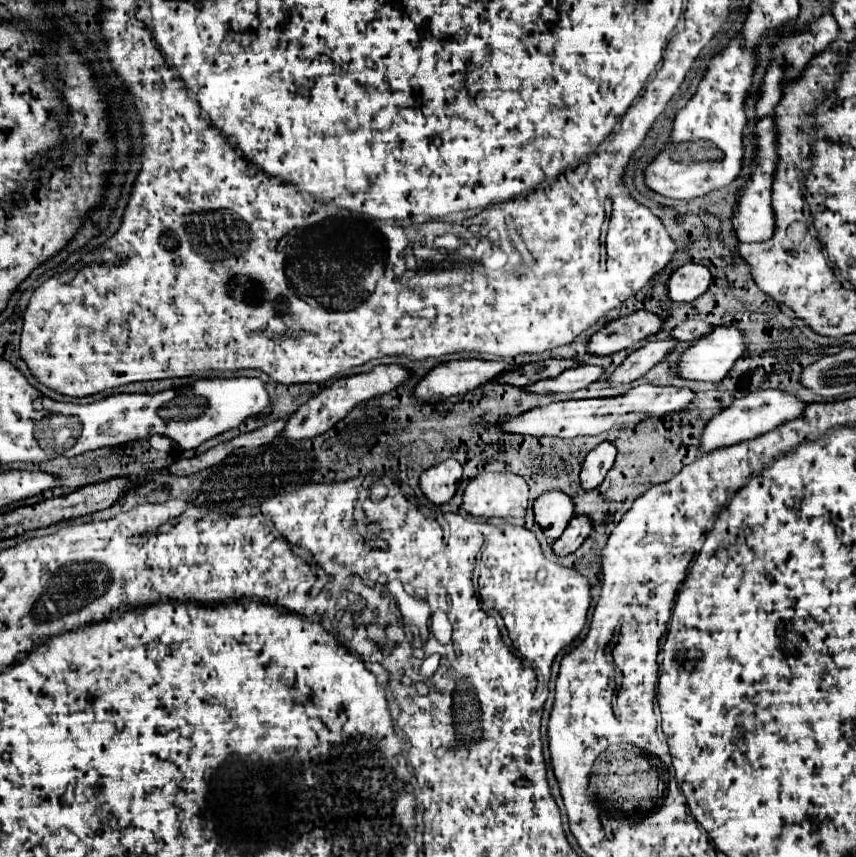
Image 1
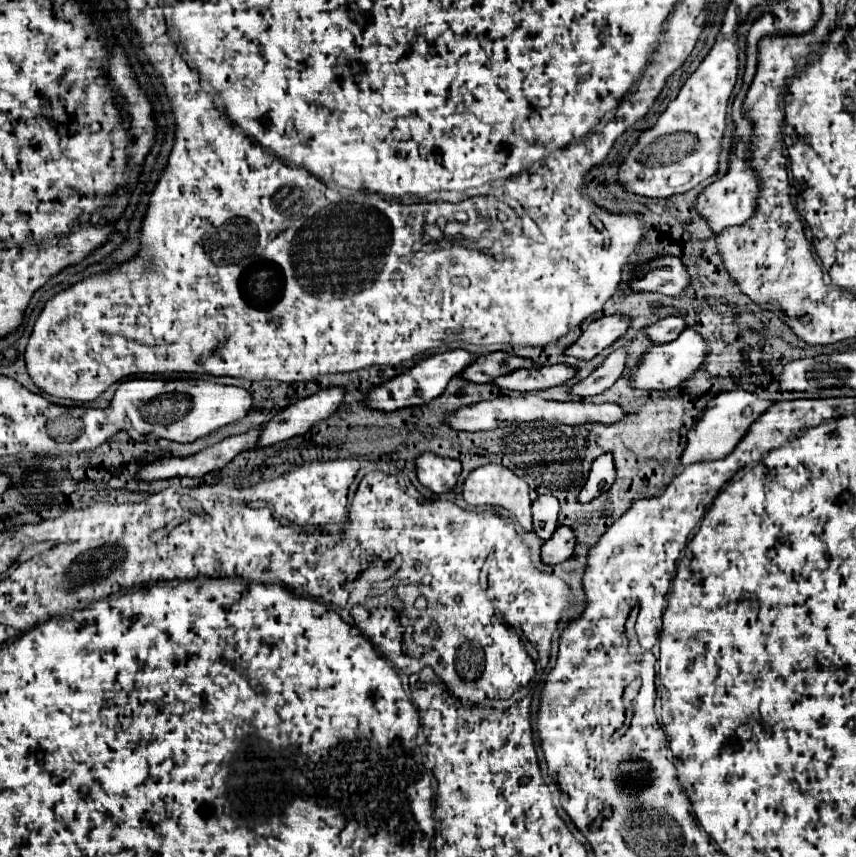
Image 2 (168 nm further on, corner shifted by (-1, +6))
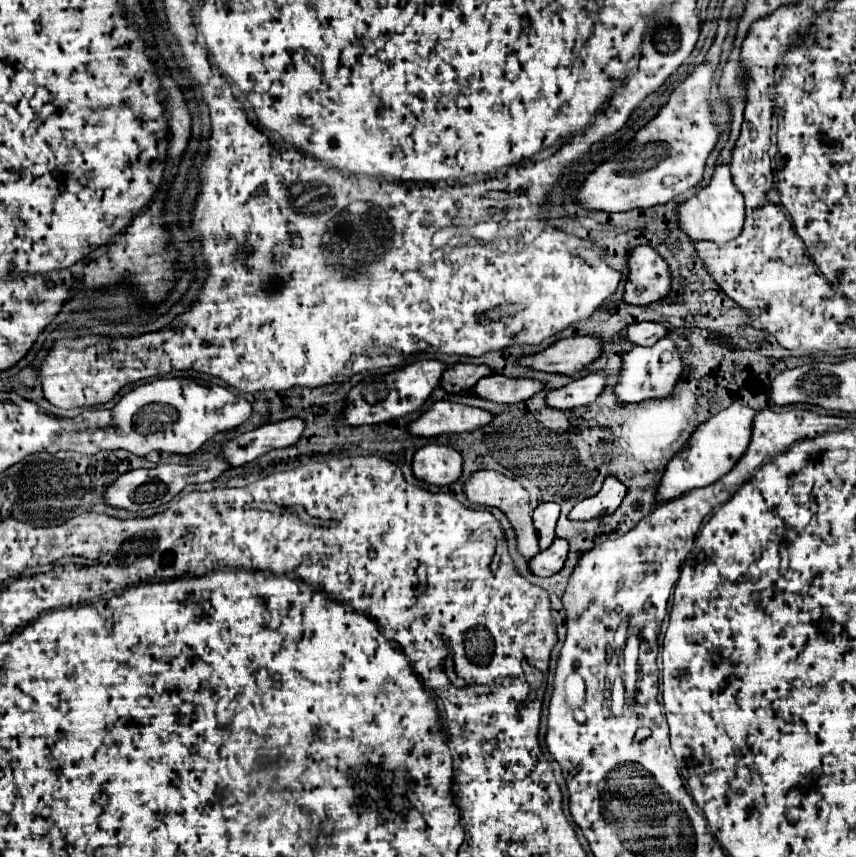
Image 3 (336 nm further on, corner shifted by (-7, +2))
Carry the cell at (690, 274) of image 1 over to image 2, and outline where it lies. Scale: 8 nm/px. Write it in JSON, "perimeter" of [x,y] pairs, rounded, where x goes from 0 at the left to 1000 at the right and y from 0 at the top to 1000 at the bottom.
{"perimeter":[[[778,298],[757,305],[748,312],[743,326],[738,326],[741,340],[766,340],[773,344],[790,347],[806,335],[806,319],[804,312],[797,307],[794,300]]]}

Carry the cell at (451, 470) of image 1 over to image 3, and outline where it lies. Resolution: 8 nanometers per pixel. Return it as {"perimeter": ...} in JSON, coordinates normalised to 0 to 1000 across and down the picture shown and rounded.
{"perimeter":[[[500,517],[486,526],[481,552],[500,566],[526,566],[540,554],[540,533],[523,519]]]}

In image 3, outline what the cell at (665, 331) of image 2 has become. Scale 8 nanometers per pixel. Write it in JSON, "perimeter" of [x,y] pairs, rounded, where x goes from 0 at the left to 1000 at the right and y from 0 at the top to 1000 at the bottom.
{"perimeter":[[[738,377],[729,384],[729,396],[741,403],[762,403],[769,396],[778,393],[778,384],[771,377]]]}

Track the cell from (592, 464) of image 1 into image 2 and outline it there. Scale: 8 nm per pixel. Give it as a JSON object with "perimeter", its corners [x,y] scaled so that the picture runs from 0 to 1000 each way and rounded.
{"perimeter":[[[706,529],[699,536],[694,536],[692,547],[687,552],[687,561],[678,573],[678,585],[692,585],[696,578],[701,578],[703,573],[710,571],[710,566],[717,564],[717,538],[715,538],[715,529]]]}

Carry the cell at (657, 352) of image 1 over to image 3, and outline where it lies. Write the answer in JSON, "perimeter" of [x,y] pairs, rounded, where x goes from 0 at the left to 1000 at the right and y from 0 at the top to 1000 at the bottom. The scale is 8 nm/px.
{"perimeter":[[[694,435],[694,438],[678,440],[654,454],[640,456],[636,468],[640,475],[647,477],[671,477],[696,468],[703,454],[706,454],[706,435]]]}

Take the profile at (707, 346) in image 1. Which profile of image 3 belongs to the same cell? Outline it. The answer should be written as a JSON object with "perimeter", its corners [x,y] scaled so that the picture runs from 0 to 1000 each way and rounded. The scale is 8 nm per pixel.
{"perimeter":[[[780,393],[771,396],[769,400],[764,400],[759,405],[743,403],[734,412],[727,414],[727,431],[724,431],[722,447],[717,449],[717,459],[720,459],[722,468],[727,468],[727,470],[748,470],[755,466],[778,463],[785,459],[794,435],[797,435],[797,421],[794,421],[792,407],[787,405],[787,400]]]}

